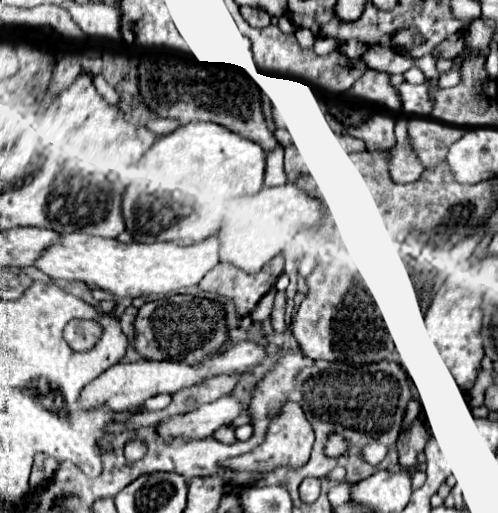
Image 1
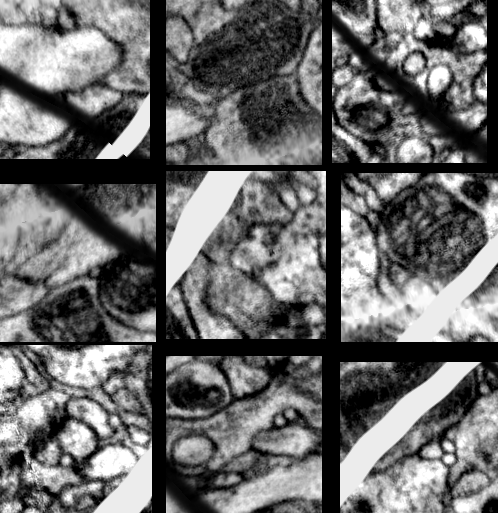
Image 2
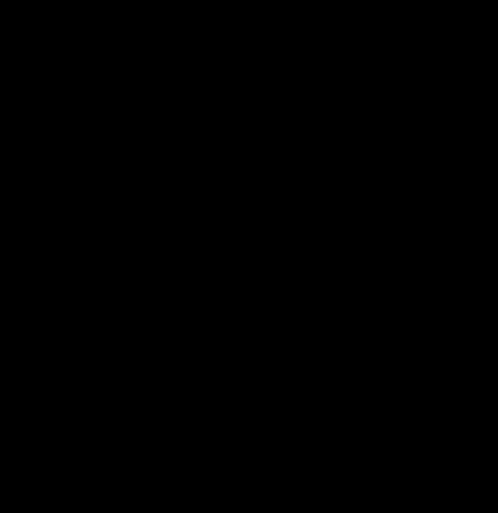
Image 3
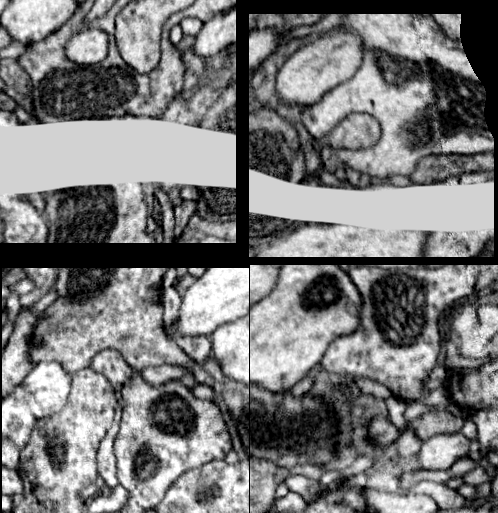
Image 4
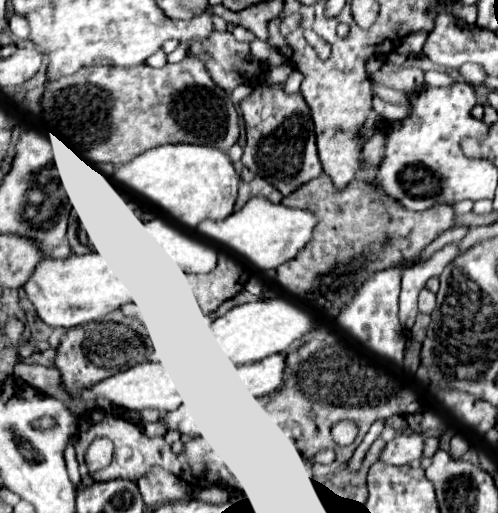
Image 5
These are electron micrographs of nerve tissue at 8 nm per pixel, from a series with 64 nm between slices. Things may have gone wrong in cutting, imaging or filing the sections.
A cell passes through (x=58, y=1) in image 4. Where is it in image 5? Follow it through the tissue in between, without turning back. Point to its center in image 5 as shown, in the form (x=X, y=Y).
(x=402, y=451)

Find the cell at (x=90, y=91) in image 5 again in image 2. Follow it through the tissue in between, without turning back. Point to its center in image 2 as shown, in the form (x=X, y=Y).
(x=376, y=396)

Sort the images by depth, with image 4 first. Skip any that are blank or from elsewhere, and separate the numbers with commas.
4, 1, 2, 5

